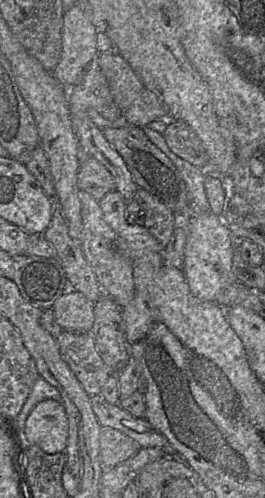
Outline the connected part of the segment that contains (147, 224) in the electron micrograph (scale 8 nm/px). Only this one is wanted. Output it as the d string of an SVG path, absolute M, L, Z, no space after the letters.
M139 188L135 200L145 211L144 227L166 247L174 232L174 212L143 188Z

